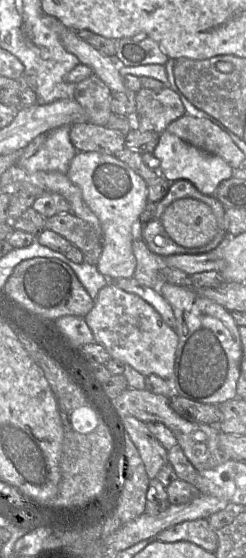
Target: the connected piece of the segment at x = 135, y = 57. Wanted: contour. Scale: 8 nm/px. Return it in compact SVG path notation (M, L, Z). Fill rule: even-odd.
M146 34L116 41L115 61L124 66L140 66L148 64L164 65L169 57L160 45Z

